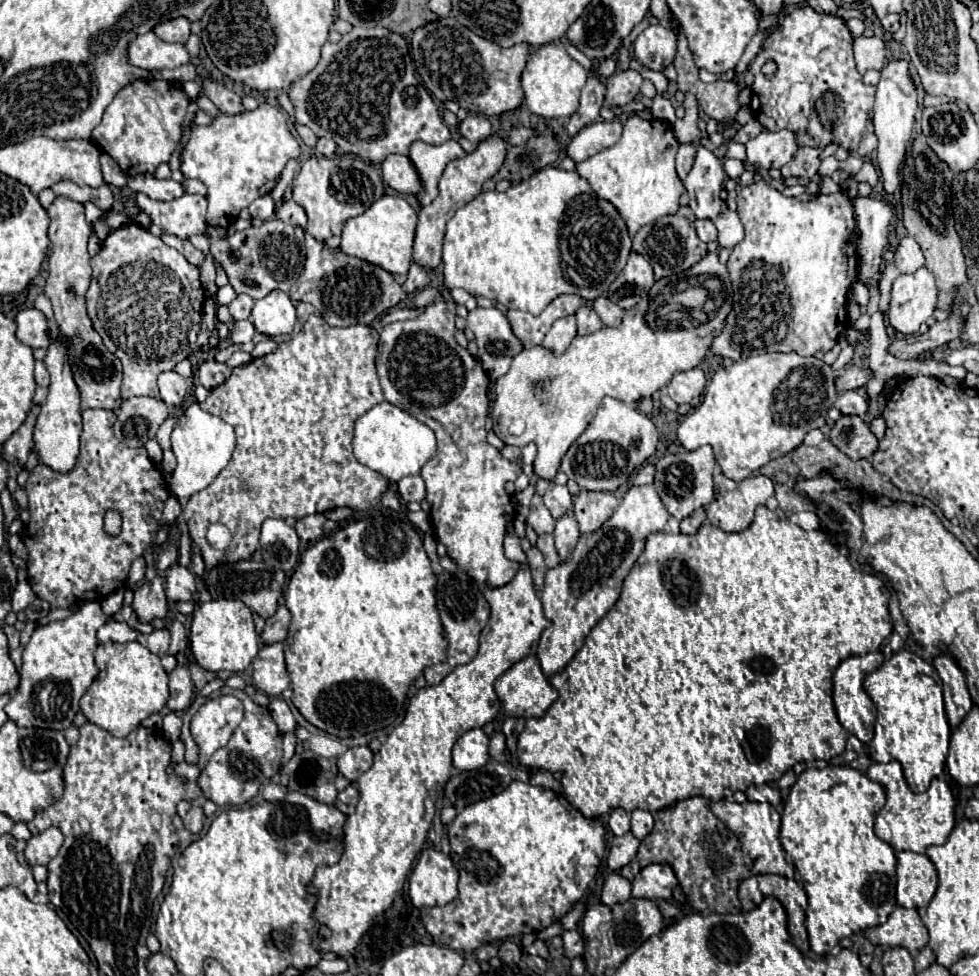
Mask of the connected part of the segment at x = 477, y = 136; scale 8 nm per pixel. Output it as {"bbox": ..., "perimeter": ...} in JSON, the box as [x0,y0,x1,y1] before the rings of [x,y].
{"bbox":[459,115,491,143],"perimeter":[[[469,115],[465,121],[461,121],[459,131],[471,143],[481,143],[491,135],[491,123],[483,115]]]}

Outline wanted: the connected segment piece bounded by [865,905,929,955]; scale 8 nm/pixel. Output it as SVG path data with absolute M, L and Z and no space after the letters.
M899 905L889 915L887 923L867 929L865 937L873 945L905 947L911 955L917 955L929 941L927 927L923 925L917 909L907 909Z

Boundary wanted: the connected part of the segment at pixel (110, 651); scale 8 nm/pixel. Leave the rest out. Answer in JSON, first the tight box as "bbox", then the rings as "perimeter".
{"bbox":[79,641,167,737],"perimeter":[[[135,641],[109,645],[101,643],[95,651],[95,663],[99,667],[99,675],[81,697],[79,705],[91,723],[107,729],[113,737],[127,737],[145,717],[161,711],[167,703],[167,673],[161,667],[159,657],[147,647]]]}

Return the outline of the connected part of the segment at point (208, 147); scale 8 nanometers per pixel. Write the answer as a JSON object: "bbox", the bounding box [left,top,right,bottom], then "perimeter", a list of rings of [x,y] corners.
{"bbox":[181,103,299,227],"perimeter":[[[261,103],[255,111],[243,111],[239,115],[219,115],[213,119],[211,125],[205,127],[191,127],[191,135],[189,141],[183,149],[183,159],[181,159],[181,173],[185,177],[195,177],[201,179],[207,185],[207,201],[209,201],[209,209],[207,209],[207,223],[209,225],[219,225],[219,227],[227,227],[231,225],[239,211],[249,207],[257,197],[271,193],[271,189],[277,185],[279,175],[283,171],[283,167],[287,165],[289,159],[297,159],[299,157],[299,143],[297,139],[291,135],[291,131],[287,129],[287,121],[285,115],[269,105],[269,103]]]}

